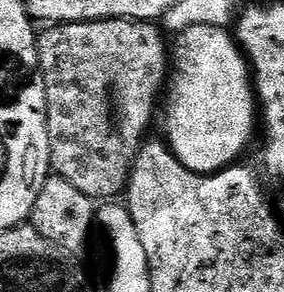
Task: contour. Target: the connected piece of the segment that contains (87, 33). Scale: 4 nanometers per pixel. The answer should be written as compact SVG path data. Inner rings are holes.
M126 18L92 19L89 23L49 25L38 34L37 56L47 93L52 170L95 201L112 200L126 190L137 152L153 123L157 94L166 90L171 55L157 27L156 22Z

